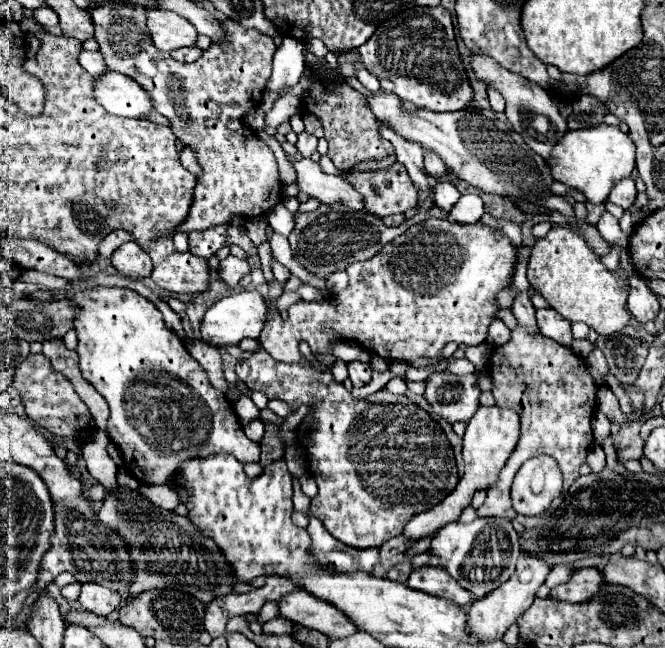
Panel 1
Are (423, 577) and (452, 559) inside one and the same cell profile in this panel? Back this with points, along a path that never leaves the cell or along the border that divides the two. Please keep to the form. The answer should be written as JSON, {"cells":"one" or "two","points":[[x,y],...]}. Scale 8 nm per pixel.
{"cells":"two","points":[[439,566],[446,570],[462,588],[472,593],[475,599]]}

